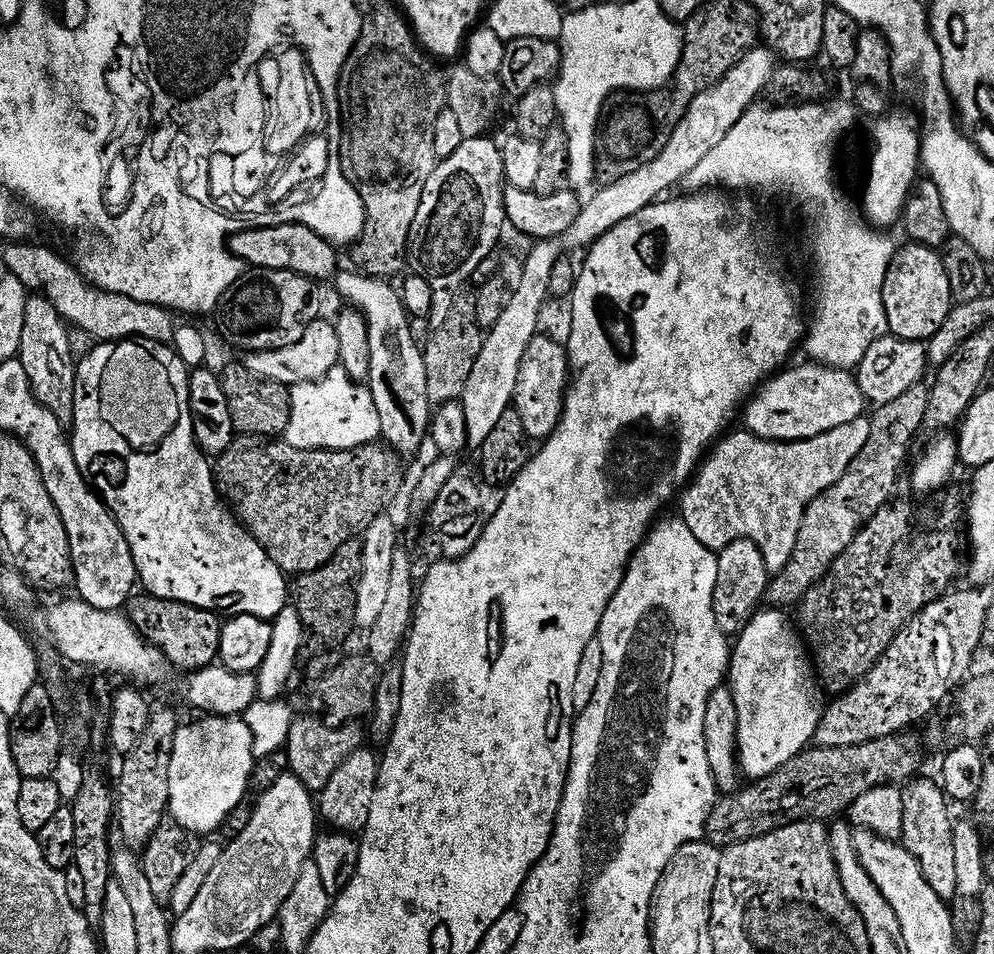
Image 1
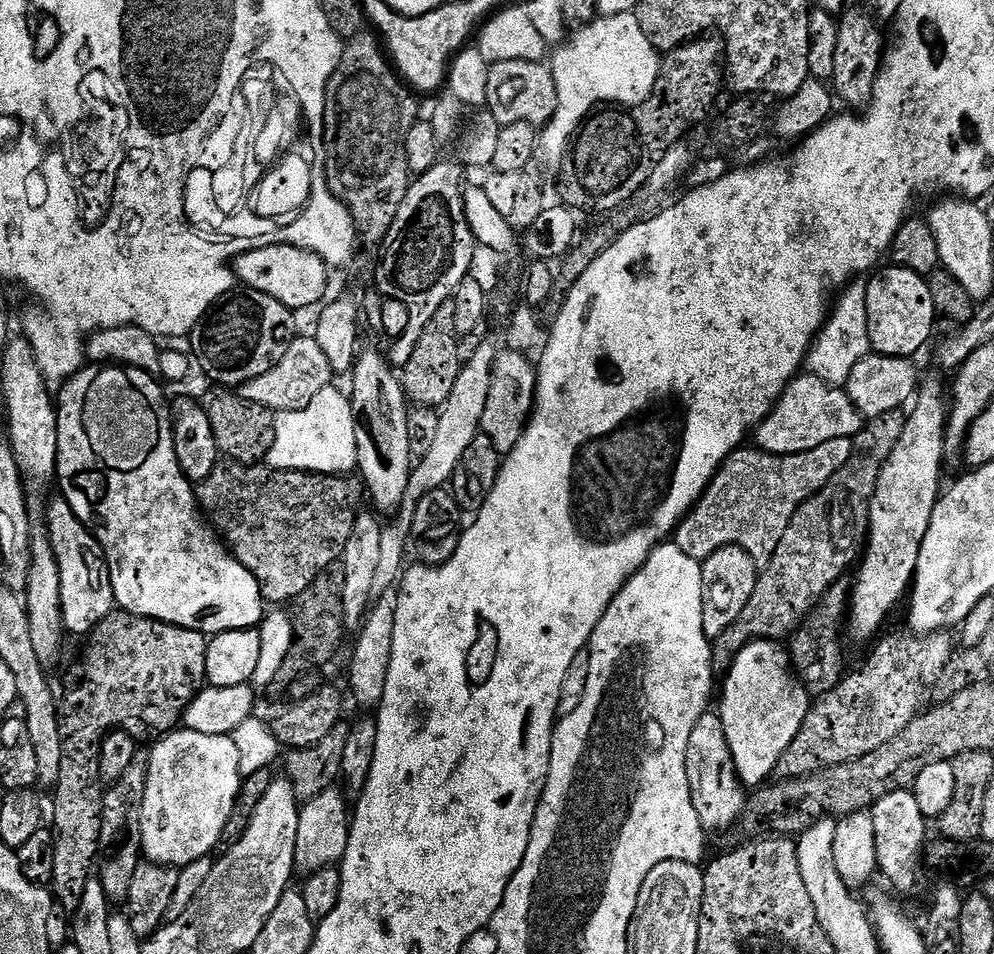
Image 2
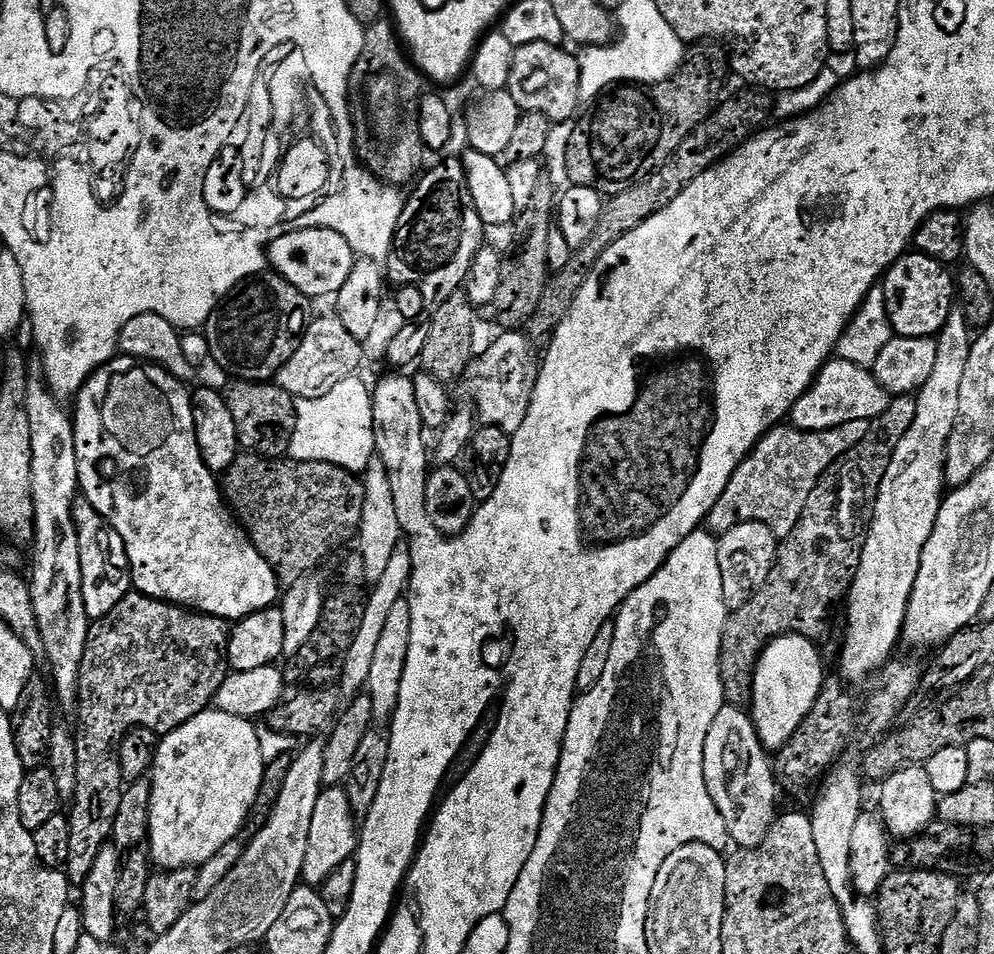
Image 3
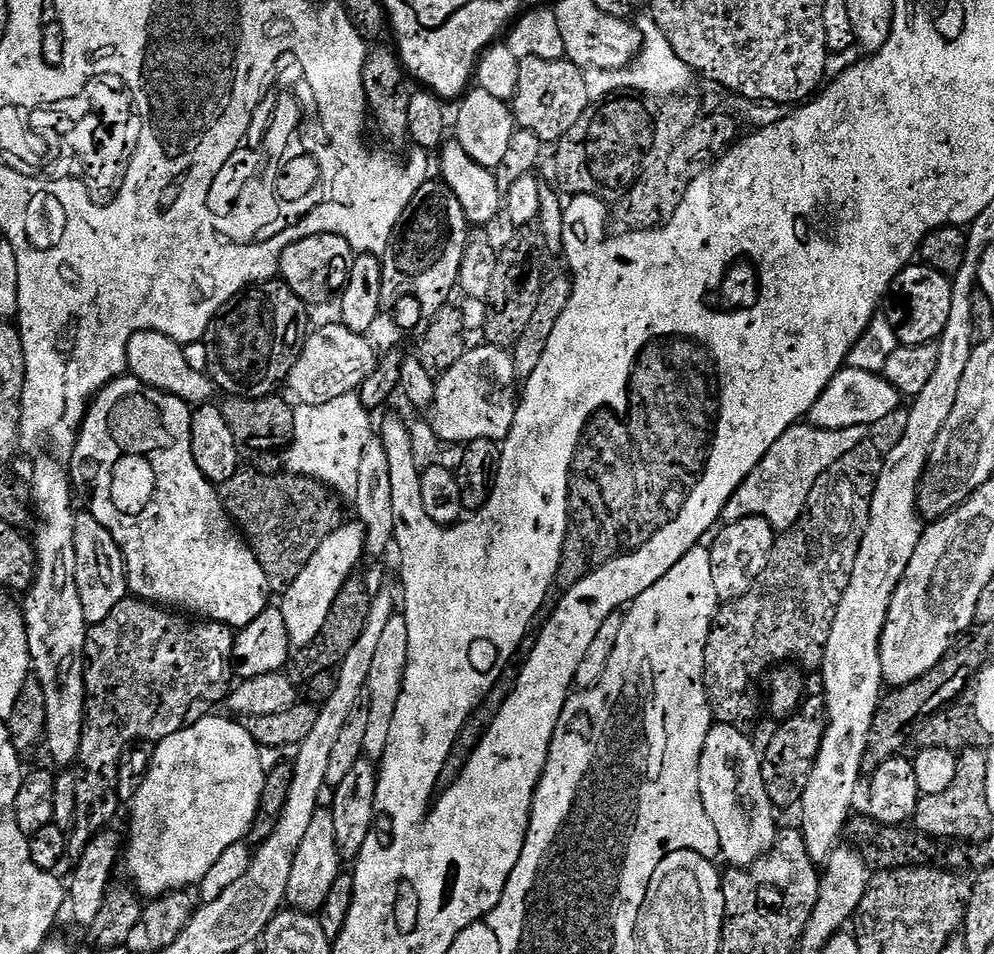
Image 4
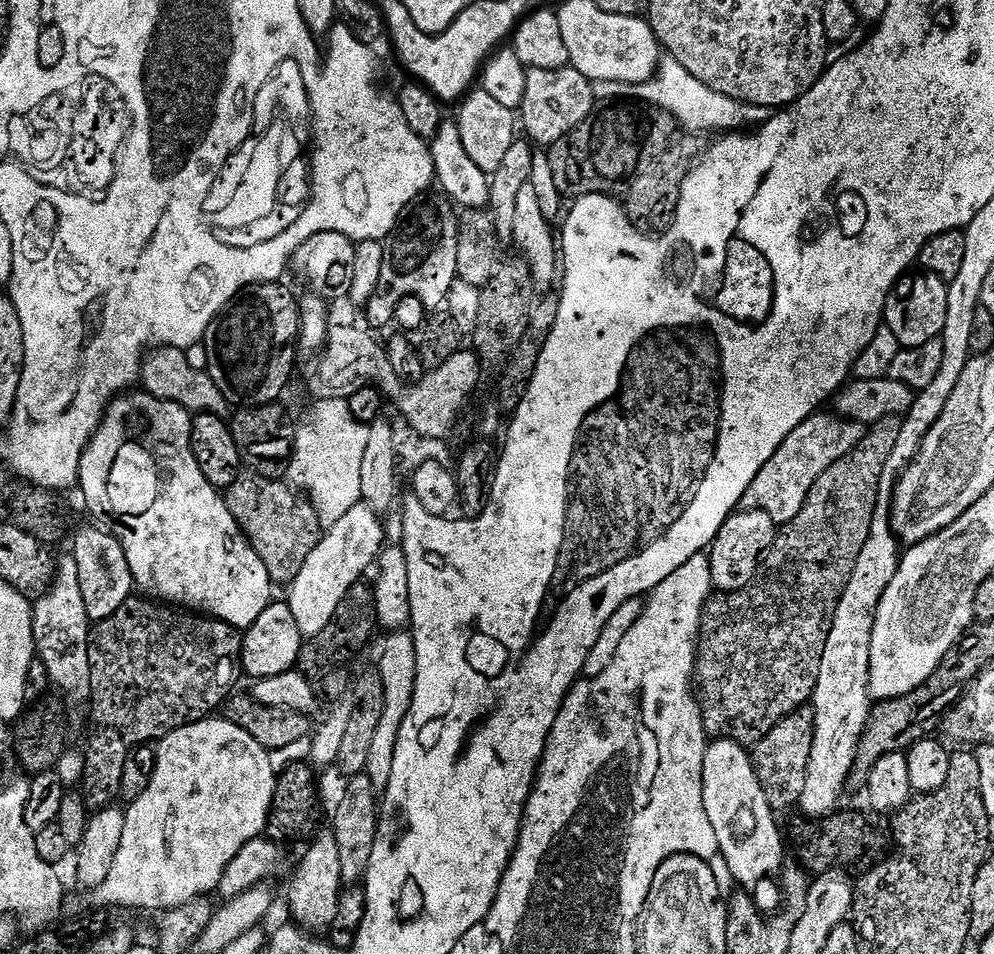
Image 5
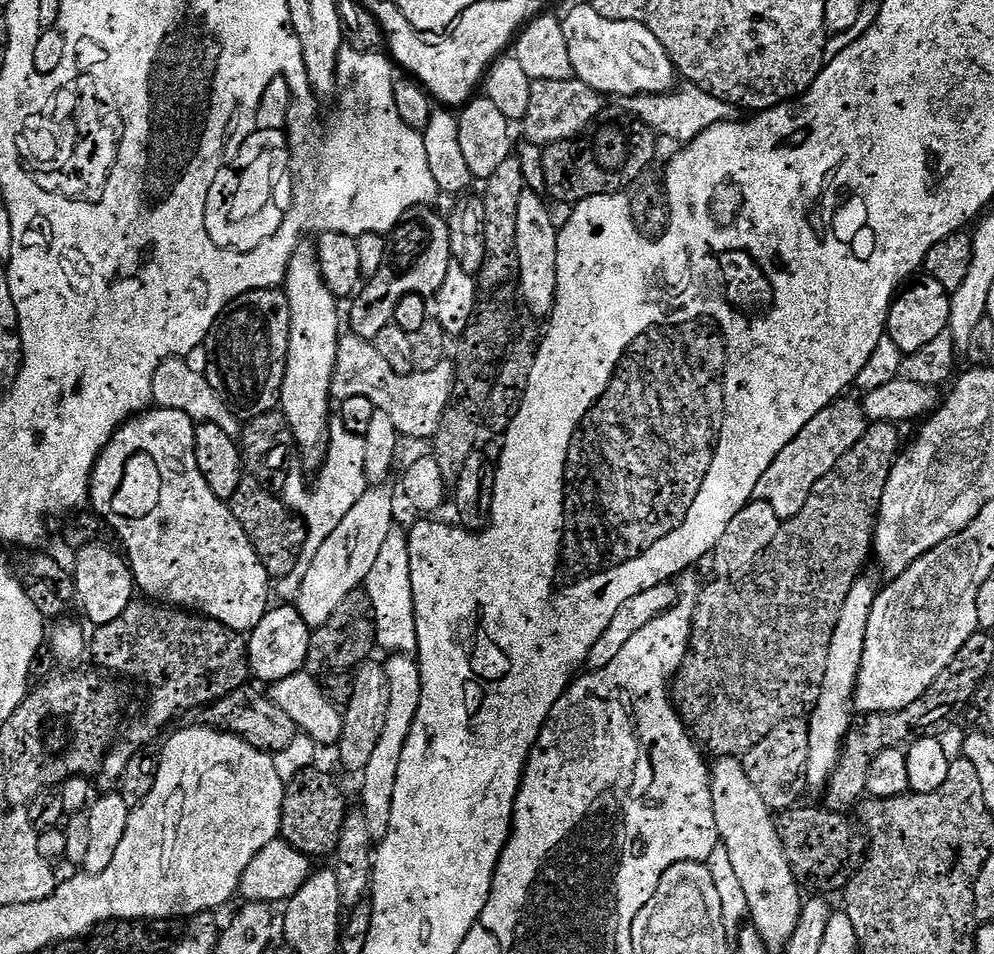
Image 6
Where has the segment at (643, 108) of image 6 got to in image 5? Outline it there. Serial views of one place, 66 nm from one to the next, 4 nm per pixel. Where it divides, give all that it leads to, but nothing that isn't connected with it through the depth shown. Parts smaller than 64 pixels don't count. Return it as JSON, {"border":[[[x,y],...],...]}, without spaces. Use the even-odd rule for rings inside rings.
{"border":[[[664,58],[659,61],[659,69],[654,77],[643,84],[631,85],[630,89],[625,91],[625,99],[627,101],[632,100],[637,96],[639,103],[644,106],[651,106],[654,108],[660,108],[662,111],[667,112],[672,117],[673,121],[677,125],[680,124],[686,128],[689,133],[692,134],[705,134],[714,128],[717,128],[717,133],[728,134],[733,130],[744,130],[749,126],[756,126],[765,119],[765,109],[760,108],[757,104],[747,104],[741,100],[735,100],[730,98],[726,94],[718,94],[718,90],[710,90],[710,86],[706,86],[706,82],[698,82],[698,78],[694,78],[694,74],[690,74],[690,70],[686,70],[686,66],[678,66],[678,62],[671,58]]]}

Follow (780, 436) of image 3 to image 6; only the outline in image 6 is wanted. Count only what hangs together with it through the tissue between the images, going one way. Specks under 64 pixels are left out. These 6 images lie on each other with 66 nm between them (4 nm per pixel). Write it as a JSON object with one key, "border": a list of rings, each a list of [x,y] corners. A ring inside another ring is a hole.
{"border":[[[847,399],[836,400],[830,406],[822,409],[817,416],[810,418],[808,425],[781,450],[778,458],[774,458],[766,474],[762,474],[756,487],[756,496],[762,500],[768,500],[774,506],[774,514],[778,514],[781,521],[790,519],[794,514],[798,514],[798,510],[802,510],[802,506],[806,506],[806,498],[810,498],[812,487],[836,465],[838,458],[842,458],[842,454],[849,452],[859,442],[864,431],[868,429],[870,421],[864,415],[863,407],[857,401],[855,404],[854,401]]]}

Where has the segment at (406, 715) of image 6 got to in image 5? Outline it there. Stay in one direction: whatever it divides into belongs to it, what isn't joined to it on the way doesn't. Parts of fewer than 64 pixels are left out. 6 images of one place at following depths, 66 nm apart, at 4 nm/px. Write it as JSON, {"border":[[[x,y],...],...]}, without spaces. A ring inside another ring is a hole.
{"border":[[[396,630],[387,636],[389,637],[382,646],[378,665],[376,665],[376,671],[383,686],[383,712],[372,745],[368,750],[368,759],[366,759],[364,768],[364,773],[378,794],[383,793],[384,789],[389,786],[392,755],[394,746],[397,745],[398,730],[413,700],[414,682],[416,681],[416,651],[411,633],[406,630]]]}

